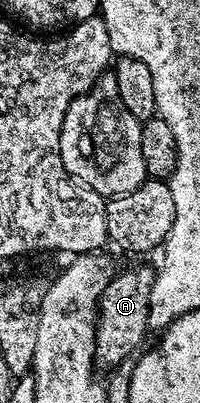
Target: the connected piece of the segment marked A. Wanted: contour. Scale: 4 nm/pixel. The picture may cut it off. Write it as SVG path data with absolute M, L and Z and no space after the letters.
M154 266L127 267L120 275L112 274L107 280L99 298L99 322L95 324L95 358L107 369L128 362L136 354L135 347L149 335L149 293L153 293L155 272Z

